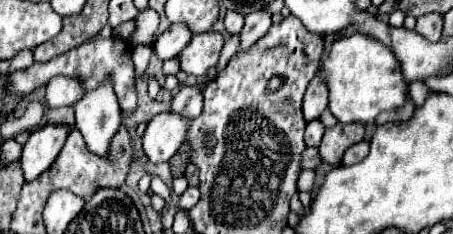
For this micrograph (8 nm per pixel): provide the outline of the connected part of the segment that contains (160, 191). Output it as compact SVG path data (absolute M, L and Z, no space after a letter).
M152 175L152 177L153 179L151 181L150 189L153 191L153 193L160 195L165 201L165 205L160 213L160 216L162 217L168 210L171 201L171 190L159 176Z

